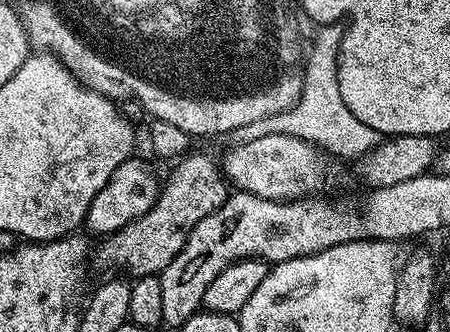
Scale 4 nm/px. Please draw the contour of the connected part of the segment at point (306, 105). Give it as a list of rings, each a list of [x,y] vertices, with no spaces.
[[[320,25],[318,36],[311,41],[313,48],[305,60],[303,69],[302,94],[292,113],[297,116],[297,128],[292,131],[295,138],[311,143],[330,157],[354,156],[360,158],[382,143],[381,133],[371,130],[367,122],[359,122],[351,110],[347,110],[347,102],[343,102],[343,94],[339,94],[339,78],[337,77],[337,59],[341,53],[341,43],[345,37],[346,25]]]

